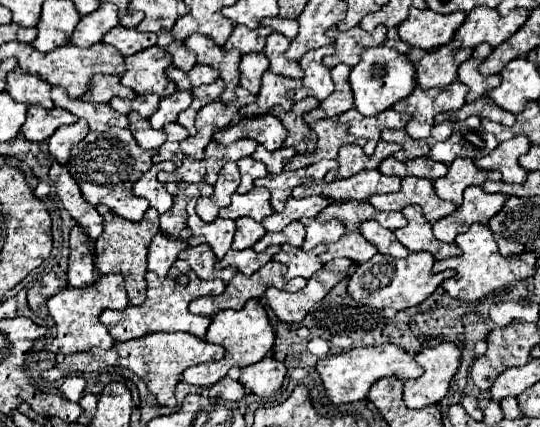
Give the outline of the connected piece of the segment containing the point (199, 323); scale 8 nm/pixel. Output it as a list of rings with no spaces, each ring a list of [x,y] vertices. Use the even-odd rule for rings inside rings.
[[[177,261],[165,279],[159,279],[155,274],[155,272],[147,273],[147,299],[143,305],[139,305],[139,307],[129,305],[123,311],[103,311],[101,313],[101,323],[105,323],[109,327],[111,337],[115,341],[129,341],[129,339],[139,339],[143,335],[151,335],[151,333],[159,333],[159,331],[165,331],[165,333],[185,331],[195,337],[205,337],[211,319],[191,315],[187,305],[197,297],[221,295],[225,291],[225,283],[221,279],[213,279],[213,281],[199,279],[189,269],[187,261]]]

